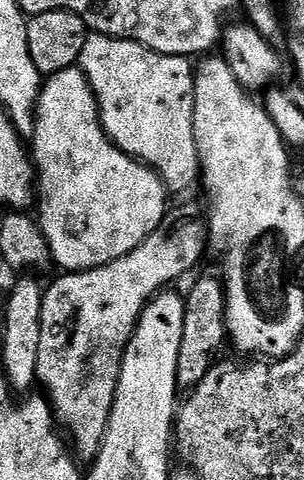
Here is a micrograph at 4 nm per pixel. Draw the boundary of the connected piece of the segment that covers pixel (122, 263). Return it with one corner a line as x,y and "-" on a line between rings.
178,206
167,209
164,220
160,220
160,224
156,228
156,232
152,232
152,236
145,238
139,246
132,248
132,252
128,252
124,256
120,256
120,260
112,260
103,266
97,266
91,270
76,270
73,272
63,273
63,278
55,280
51,286
47,285
44,290
44,308
42,309
42,319
40,320
40,360
38,361
38,380
37,385
44,391
45,397
50,403
50,409
54,411
54,417
61,429
68,435
69,441
72,443
72,450
79,459
93,460
98,454
98,449
102,446
102,437
106,435
108,428
108,420
112,412
112,404
116,396
116,388
120,380
120,368
122,367
122,351
128,348
130,337
134,335
134,330
138,326
138,321
142,315
142,310
147,302
151,302
154,297
162,293
163,290
173,287
177,278
182,278
198,261
202,258
202,253
208,250
208,218
198,206

